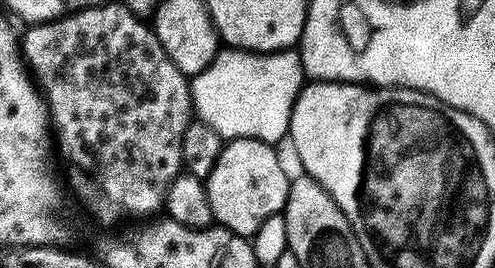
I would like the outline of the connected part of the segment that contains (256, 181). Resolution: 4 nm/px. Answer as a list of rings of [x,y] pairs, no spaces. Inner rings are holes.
[[[229,139],[225,142],[224,148],[220,150],[220,157],[206,180],[212,217],[219,226],[233,231],[236,235],[251,237],[264,221],[283,212],[284,203],[288,200],[290,175],[284,172],[284,167],[276,156],[276,150],[273,144],[256,139]]]

